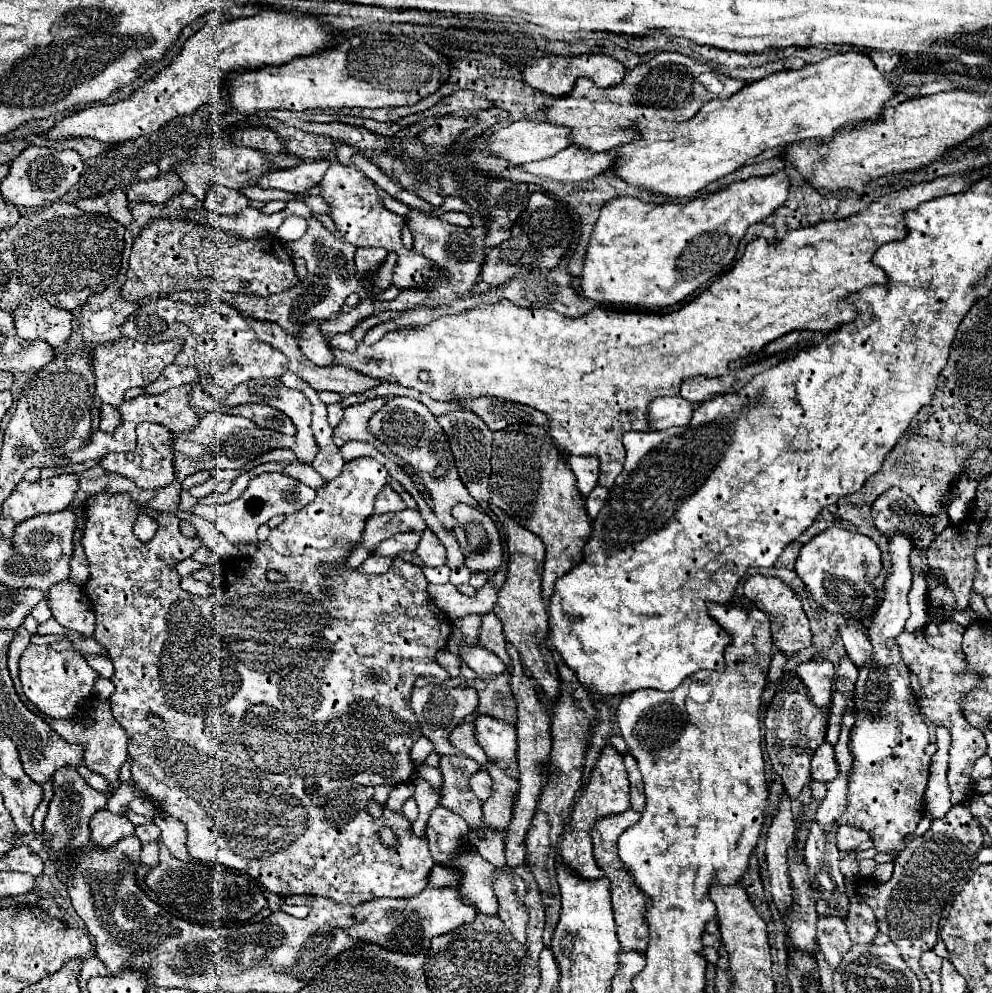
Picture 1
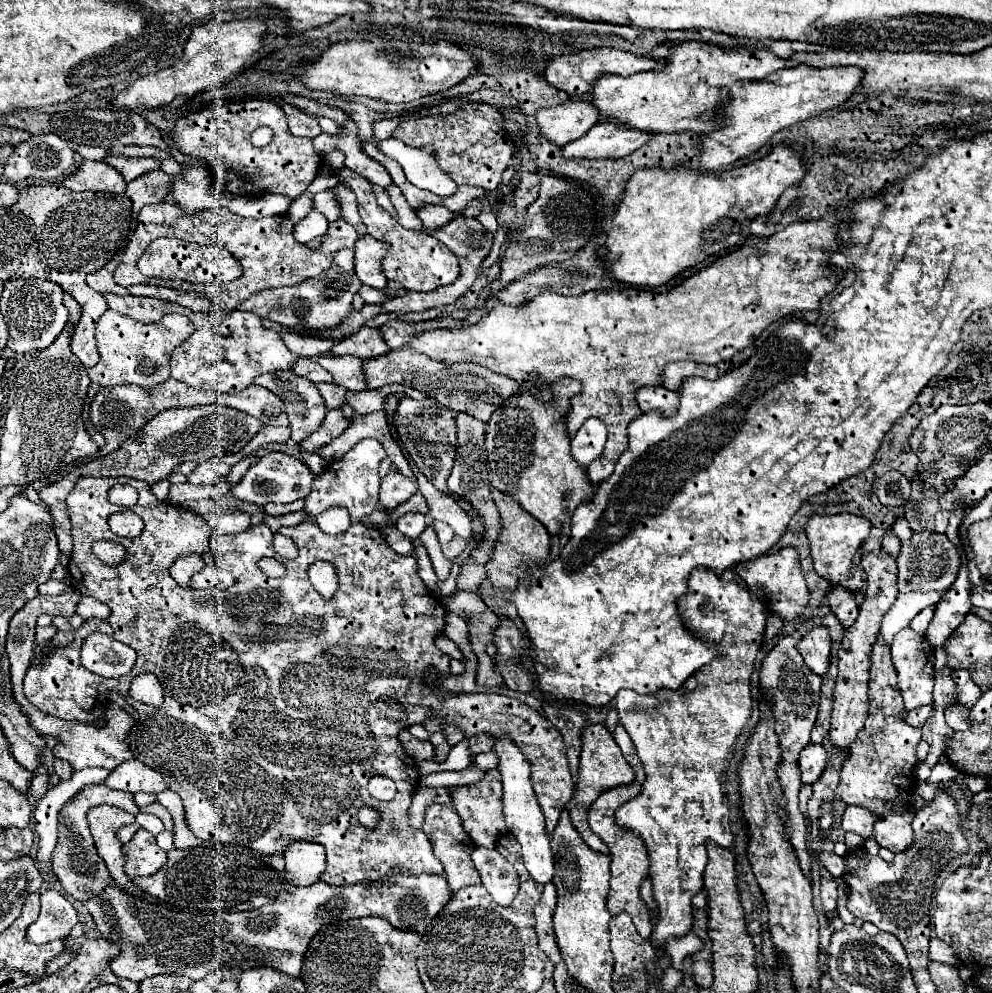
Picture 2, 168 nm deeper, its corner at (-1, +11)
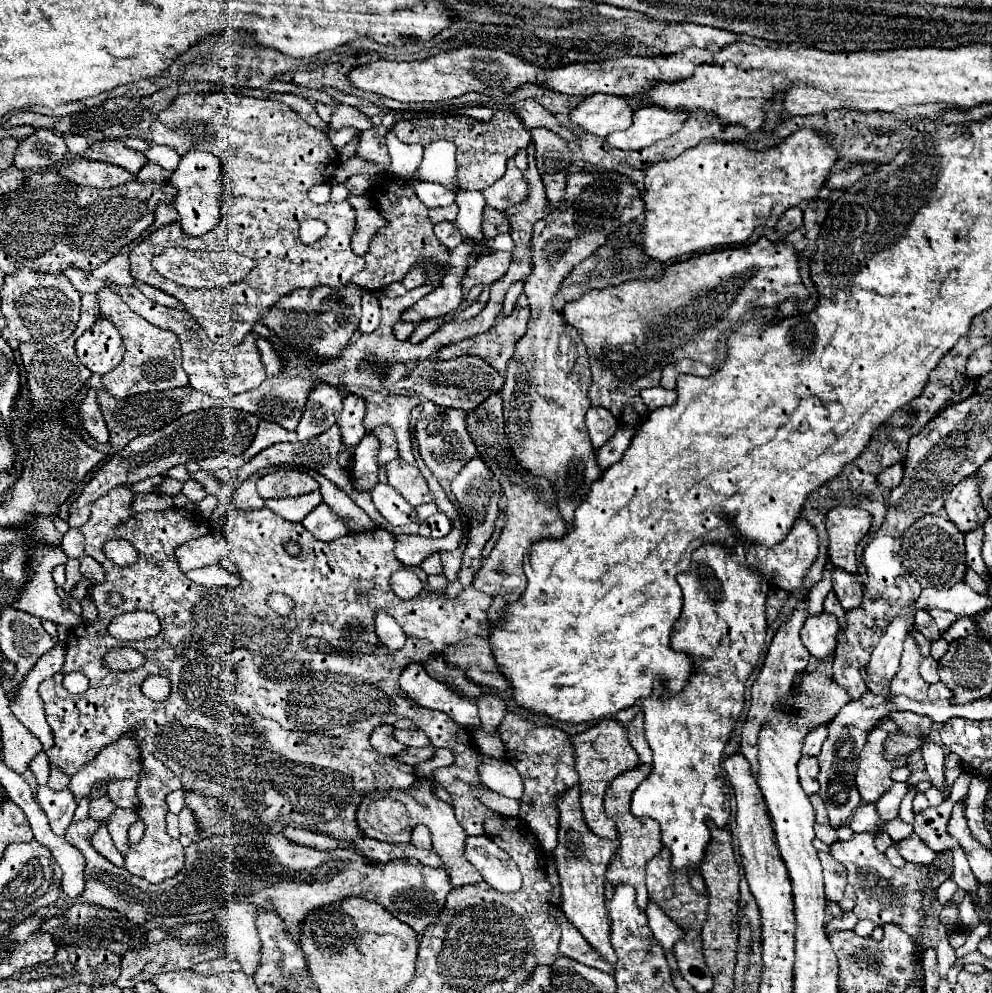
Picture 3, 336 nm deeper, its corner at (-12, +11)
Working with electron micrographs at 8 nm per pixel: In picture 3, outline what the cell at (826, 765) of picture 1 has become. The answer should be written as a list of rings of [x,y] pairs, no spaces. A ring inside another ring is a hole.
[[[802,755],[802,759],[798,761],[798,773],[800,773],[800,783],[802,783],[802,789],[806,791],[806,795],[818,793],[818,781],[816,781],[818,769],[820,769],[820,765],[818,765],[818,757]]]

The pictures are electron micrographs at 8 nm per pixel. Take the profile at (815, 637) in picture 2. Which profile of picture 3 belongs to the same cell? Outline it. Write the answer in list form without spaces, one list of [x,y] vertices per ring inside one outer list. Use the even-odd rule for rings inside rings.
[[[822,613],[818,617],[808,617],[802,627],[804,647],[816,659],[826,659],[836,651],[838,637],[838,619],[834,615]]]

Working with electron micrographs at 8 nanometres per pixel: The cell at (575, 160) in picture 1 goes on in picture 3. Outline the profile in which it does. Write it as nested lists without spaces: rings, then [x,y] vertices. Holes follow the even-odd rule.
[[[642,107],[642,109],[634,111],[634,123],[632,123],[630,129],[614,131],[614,133],[606,135],[604,141],[606,141],[610,147],[622,149],[622,151],[646,149],[646,147],[654,145],[656,141],[662,141],[662,139],[670,137],[672,133],[680,131],[680,129],[682,129],[682,123],[684,123],[686,119],[688,119],[688,113],[686,113],[686,111],[666,111],[666,109],[660,109],[660,107]]]

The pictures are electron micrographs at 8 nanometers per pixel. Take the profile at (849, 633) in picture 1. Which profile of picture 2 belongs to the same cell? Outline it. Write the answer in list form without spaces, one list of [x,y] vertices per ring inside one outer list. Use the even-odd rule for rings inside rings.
[[[833,585],[829,589],[829,593],[827,593],[827,599],[829,599],[831,611],[837,615],[837,619],[841,621],[841,625],[843,627],[853,625],[853,621],[857,619],[857,611],[859,611],[853,593],[851,591],[845,591],[839,585]]]

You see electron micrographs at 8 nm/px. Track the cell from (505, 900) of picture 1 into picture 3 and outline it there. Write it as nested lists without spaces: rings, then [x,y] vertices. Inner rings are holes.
[[[468,837],[466,859],[476,865],[484,881],[494,889],[502,893],[516,893],[522,887],[522,875],[518,871],[518,865],[490,837]]]

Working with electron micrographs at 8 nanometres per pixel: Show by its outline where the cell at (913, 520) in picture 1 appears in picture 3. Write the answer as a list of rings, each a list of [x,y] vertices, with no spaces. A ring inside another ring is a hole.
[[[896,463],[878,475],[878,483],[886,489],[894,489],[896,485],[900,485],[900,477],[904,477],[904,465]]]

